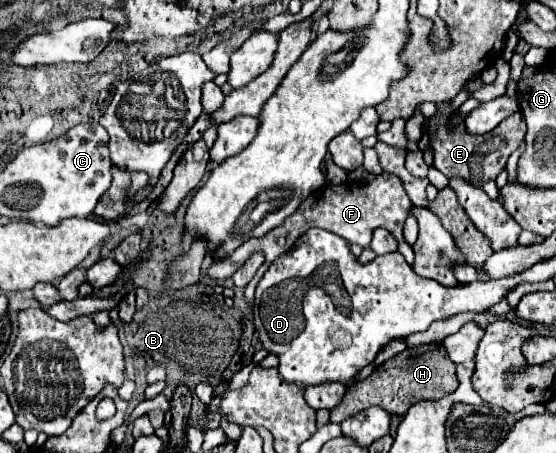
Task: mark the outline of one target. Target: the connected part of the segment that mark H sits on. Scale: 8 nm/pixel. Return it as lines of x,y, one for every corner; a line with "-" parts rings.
440,343
408,347
402,353
388,359
386,363
378,365
370,377
348,387
340,405
336,405
336,409
330,411
330,421
342,423
344,419
348,419
348,417
356,415
358,411
364,411
372,405
378,405
378,407
386,409
388,413
396,413
402,417
412,403
422,401
422,399
440,399
448,393
454,393
456,387
458,387
456,363
450,361
448,353
444,353
444,347

